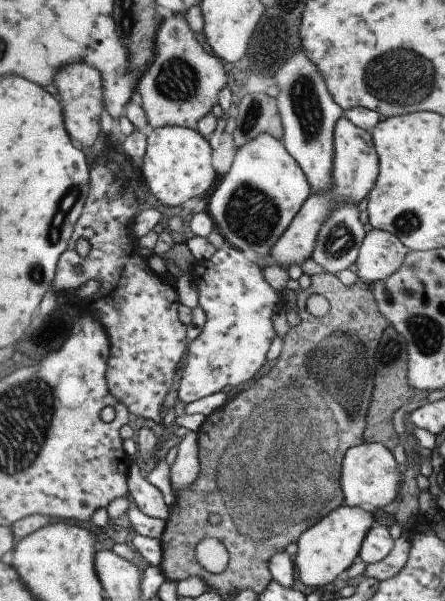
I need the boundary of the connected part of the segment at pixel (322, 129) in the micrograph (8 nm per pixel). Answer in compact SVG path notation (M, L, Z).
M304 49L293 55L274 79L280 89L277 98L284 126L282 140L305 170L313 193L326 194L334 183L335 129L345 111L329 92L325 77Z

